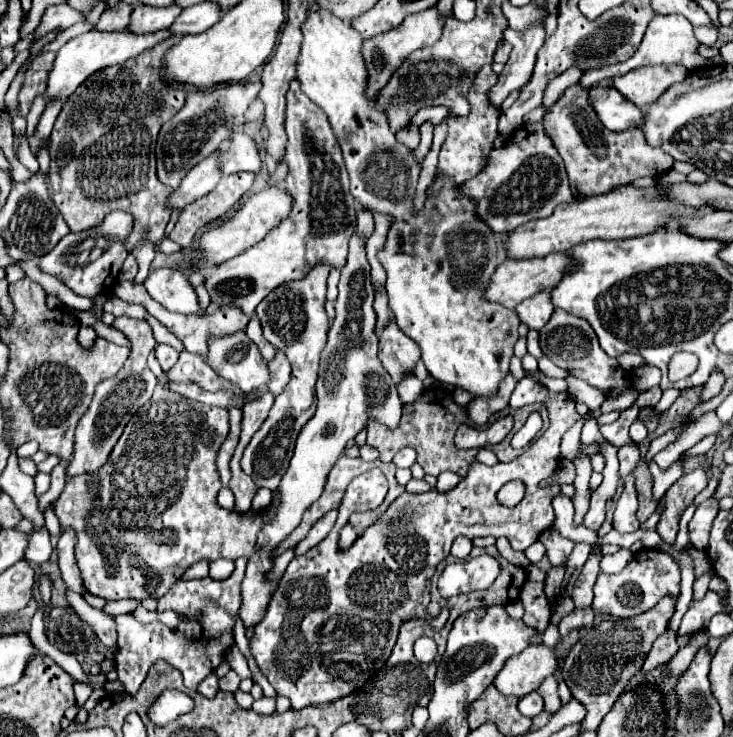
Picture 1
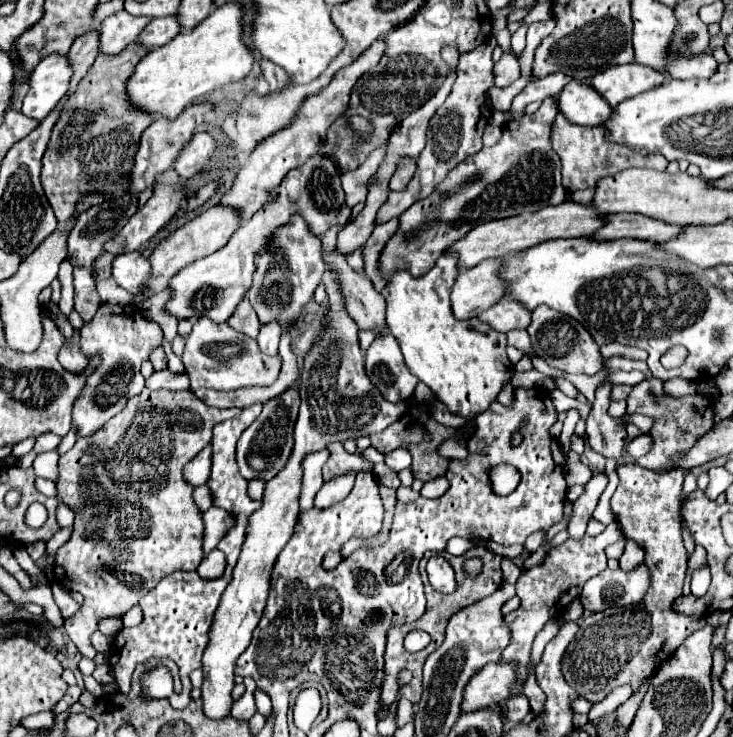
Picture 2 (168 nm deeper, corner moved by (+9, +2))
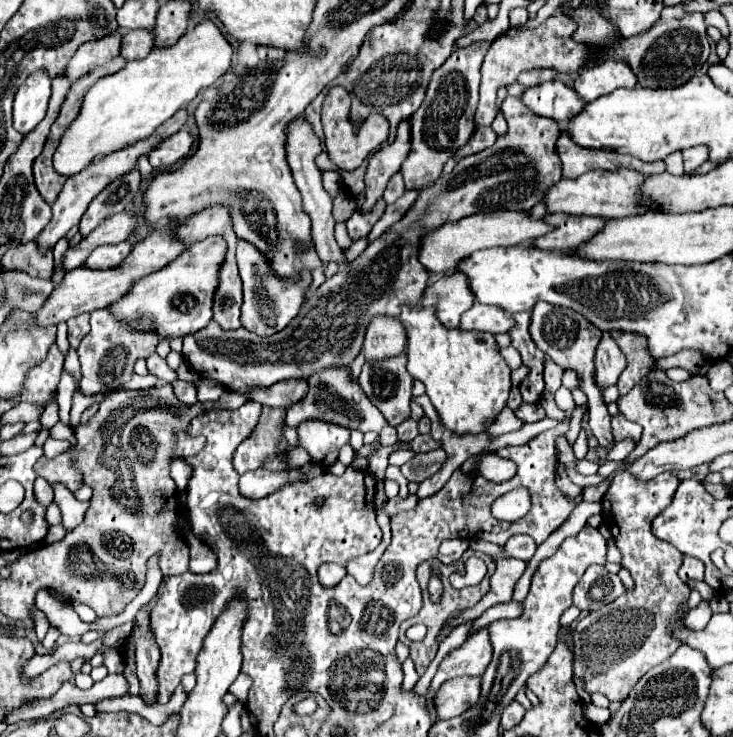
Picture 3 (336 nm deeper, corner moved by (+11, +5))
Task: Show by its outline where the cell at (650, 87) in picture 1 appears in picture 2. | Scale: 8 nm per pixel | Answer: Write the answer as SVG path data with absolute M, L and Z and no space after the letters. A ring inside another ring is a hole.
M629 62L629 64L611 66L605 68L603 72L597 72L591 80L591 86L615 108L627 98L647 92L649 88L661 86L665 78L667 76L663 72Z

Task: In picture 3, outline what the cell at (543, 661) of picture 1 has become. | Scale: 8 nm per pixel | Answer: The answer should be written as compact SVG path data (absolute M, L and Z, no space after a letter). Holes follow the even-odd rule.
M457 677L453 681L445 681L433 701L437 719L451 719L473 707L479 699L479 687L479 677Z

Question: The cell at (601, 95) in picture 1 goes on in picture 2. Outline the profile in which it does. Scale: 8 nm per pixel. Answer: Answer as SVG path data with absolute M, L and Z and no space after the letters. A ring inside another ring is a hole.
M577 80L569 82L563 88L563 94L557 94L559 110L579 126L601 126L611 118L613 108L601 100L589 84Z

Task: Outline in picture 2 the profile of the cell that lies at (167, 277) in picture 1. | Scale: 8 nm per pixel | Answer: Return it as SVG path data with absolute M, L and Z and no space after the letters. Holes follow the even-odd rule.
M135 252L129 254L119 254L113 260L113 270L111 270L111 278L123 286L125 290L129 290L131 294L145 294L149 292L149 280L151 280L151 264L149 260Z

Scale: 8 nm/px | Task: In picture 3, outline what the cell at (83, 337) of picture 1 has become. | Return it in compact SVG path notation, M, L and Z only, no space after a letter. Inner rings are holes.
M63 371L61 381L57 385L57 401L61 407L61 423L67 427L69 427L69 411L71 411L73 391L75 391L75 379L67 371Z

